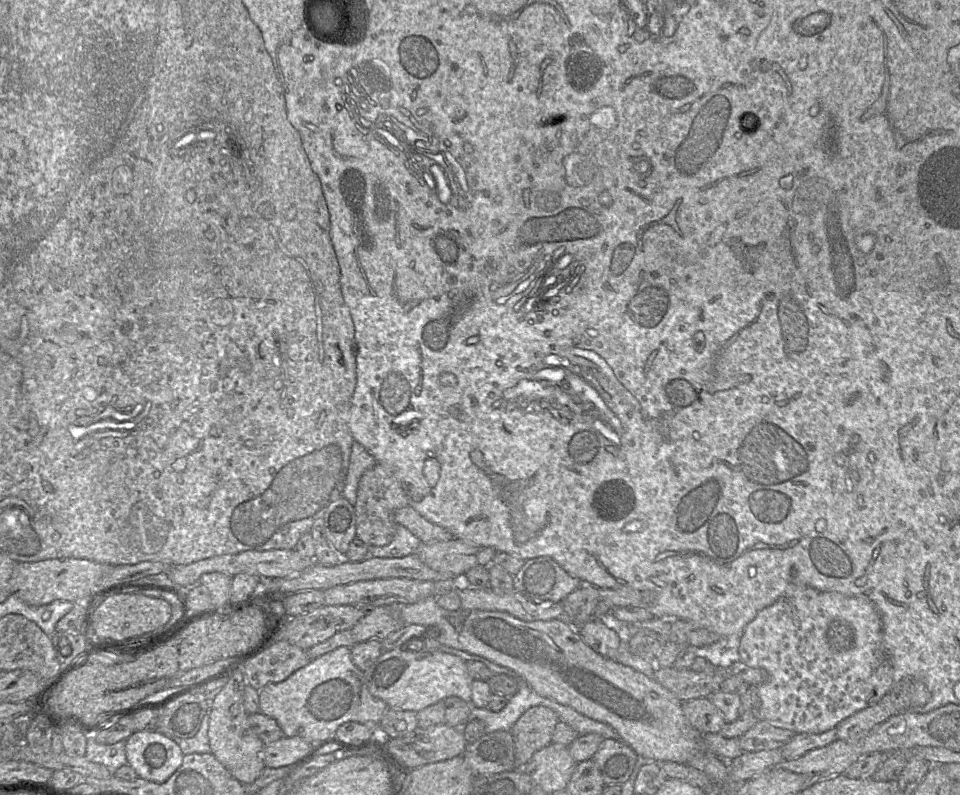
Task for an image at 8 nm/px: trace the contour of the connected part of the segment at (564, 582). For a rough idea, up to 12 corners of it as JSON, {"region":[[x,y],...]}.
{"region":[[550,557],[526,560],[514,591],[561,602],[582,583]]}

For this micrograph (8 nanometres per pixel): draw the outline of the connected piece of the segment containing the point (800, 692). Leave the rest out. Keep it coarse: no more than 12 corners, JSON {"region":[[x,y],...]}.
{"region":[[792,586],[740,637],[761,717],[822,733],[890,691],[868,599]]}

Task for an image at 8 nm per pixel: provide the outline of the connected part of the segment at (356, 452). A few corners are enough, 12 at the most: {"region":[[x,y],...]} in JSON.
{"region":[[352,443],[342,496],[353,506],[362,475],[376,460],[360,443]]}

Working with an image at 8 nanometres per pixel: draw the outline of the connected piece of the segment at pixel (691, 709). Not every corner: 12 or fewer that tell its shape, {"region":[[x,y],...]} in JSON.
{"region":[[709,697],[682,701],[700,733],[719,733],[726,724]]}

